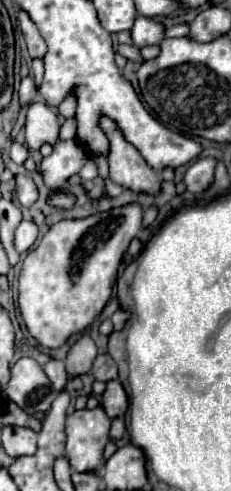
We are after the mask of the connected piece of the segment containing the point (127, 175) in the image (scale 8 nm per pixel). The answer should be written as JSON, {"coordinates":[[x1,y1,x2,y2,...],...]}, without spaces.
{"coordinates":[[100,119,100,127,110,139,110,179,120,187,130,189,132,193,160,195,162,179,152,167,146,165,142,155,130,143,124,141,116,125,110,119]]}

